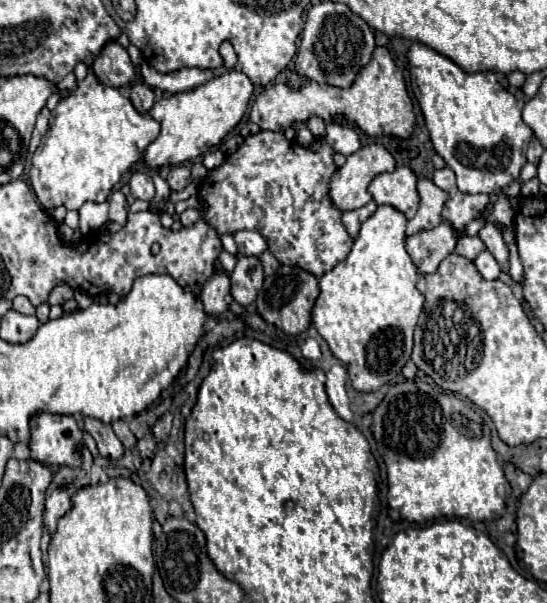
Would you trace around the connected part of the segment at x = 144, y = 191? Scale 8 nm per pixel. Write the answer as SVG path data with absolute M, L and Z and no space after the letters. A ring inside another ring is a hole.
M134 172L132 174L130 190L132 190L134 198L140 198L140 200L146 200L146 202L150 202L154 198L154 182L144 172Z

